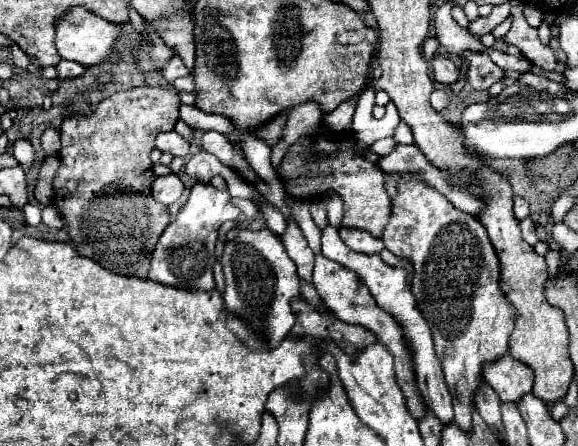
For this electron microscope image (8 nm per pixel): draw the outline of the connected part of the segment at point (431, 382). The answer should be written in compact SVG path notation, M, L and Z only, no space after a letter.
M328 225L322 229L322 255L352 269L354 273L358 273L358 277L368 285L370 293L374 295L376 303L380 309L384 309L388 315L392 315L398 325L402 325L402 333L406 337L406 341L410 343L410 351L412 351L412 363L414 363L414 373L416 373L416 385L424 397L424 403L428 405L428 409L440 419L442 425L452 423L454 421L454 411L452 411L452 397L448 393L448 387L444 383L444 375L442 375L442 367L440 361L434 353L434 343L432 343L432 333L428 323L424 321L422 313L416 307L414 295L410 291L410 277L406 269L400 267L390 267L386 265L380 255L366 255L366 253L358 253L354 249L350 249L348 245L344 245L344 241L338 235L338 229Z

